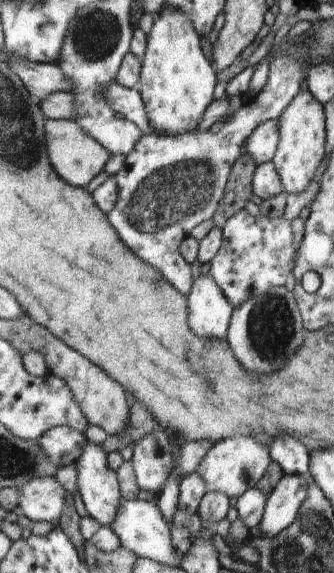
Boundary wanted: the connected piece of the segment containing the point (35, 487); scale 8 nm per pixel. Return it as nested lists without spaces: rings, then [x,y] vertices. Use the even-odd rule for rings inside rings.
[[[54,476],[31,477],[30,481],[19,488],[18,503],[22,513],[32,521],[59,521],[63,513],[65,489]]]

